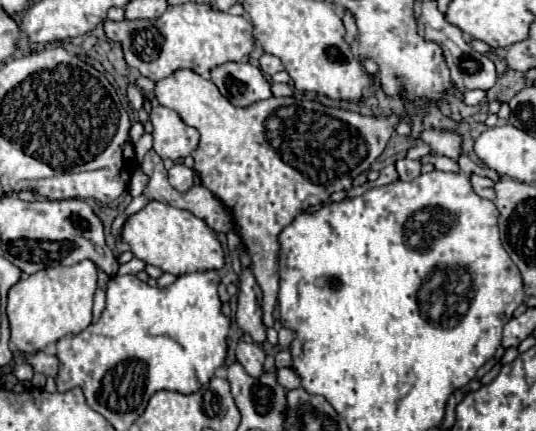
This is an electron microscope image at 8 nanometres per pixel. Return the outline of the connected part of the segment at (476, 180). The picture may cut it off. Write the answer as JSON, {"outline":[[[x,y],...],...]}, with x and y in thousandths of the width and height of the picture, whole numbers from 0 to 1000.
{"outline":[[[879,404],[875,418],[879,418],[879,432],[882,432],[882,441],[886,441],[890,455],[909,459],[909,464],[920,464],[920,418],[901,413],[894,404]]]}

